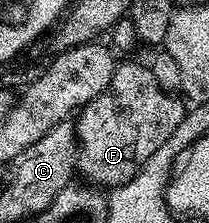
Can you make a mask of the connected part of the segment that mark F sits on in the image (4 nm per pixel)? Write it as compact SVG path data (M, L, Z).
M124 59L117 64L108 89L79 110L74 121L78 142L76 167L79 176L84 176L85 182L96 187L105 187L104 185L115 187L134 179L134 175L138 175L146 159L150 159L150 155L154 155L154 151L158 151L158 147L162 147L162 143L166 143L166 139L174 135L178 123L182 123L186 112L185 102L179 96L158 87L158 79L154 79L152 70L147 64L139 65L136 61L128 60L132 59Z

